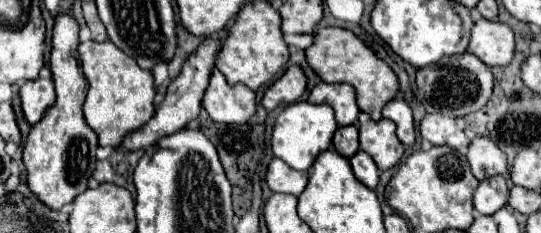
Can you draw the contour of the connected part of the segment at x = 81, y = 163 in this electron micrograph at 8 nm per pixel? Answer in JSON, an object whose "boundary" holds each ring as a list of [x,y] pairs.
{"boundary":[[[56,16],[50,70],[54,74],[58,100],[46,112],[46,116],[30,130],[22,150],[22,162],[26,166],[26,184],[32,190],[32,194],[50,210],[60,210],[64,204],[72,202],[80,192],[84,192],[88,188],[86,182],[96,166],[98,136],[86,124],[82,114],[82,104],[88,92],[88,80],[78,64],[78,30],[80,28],[74,16]]]}

